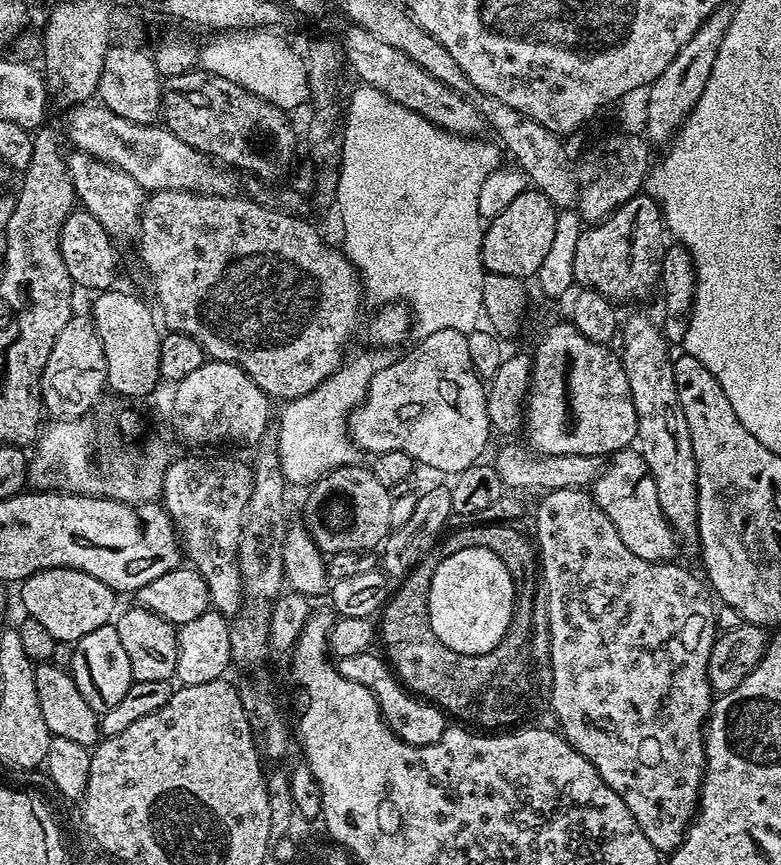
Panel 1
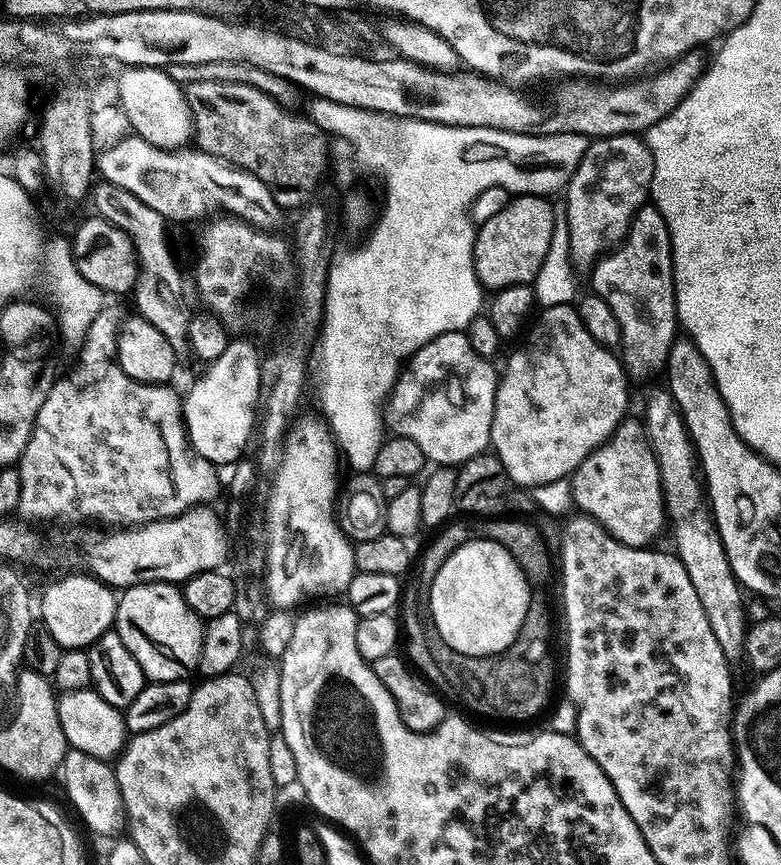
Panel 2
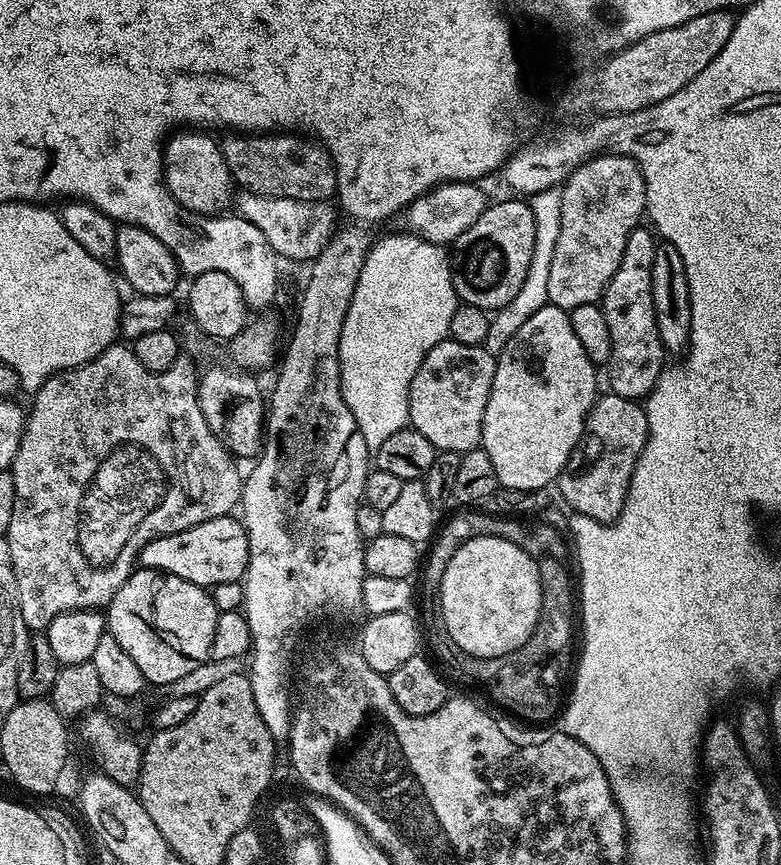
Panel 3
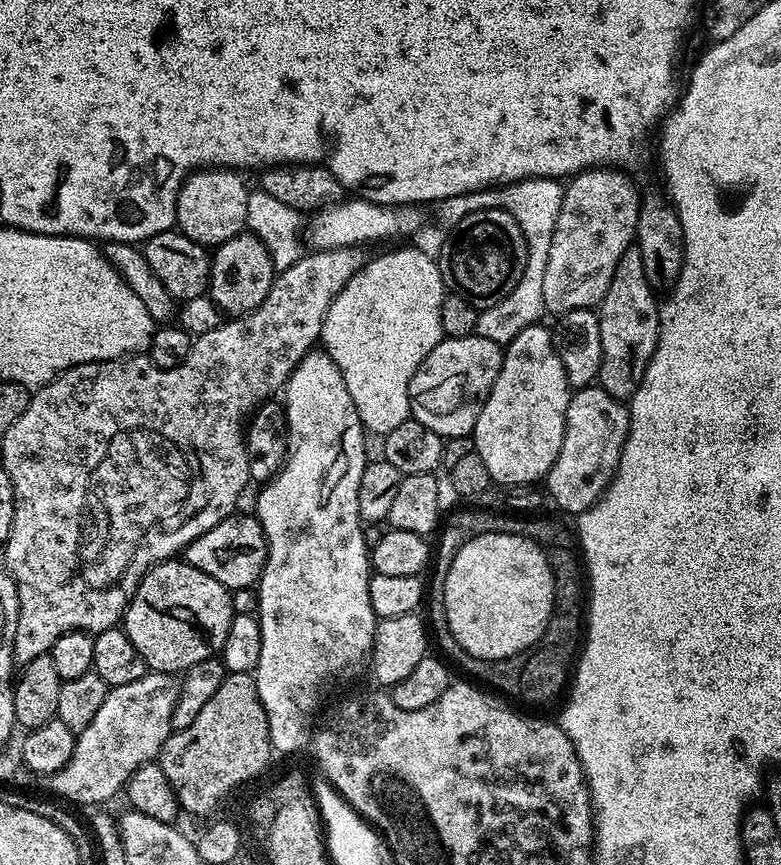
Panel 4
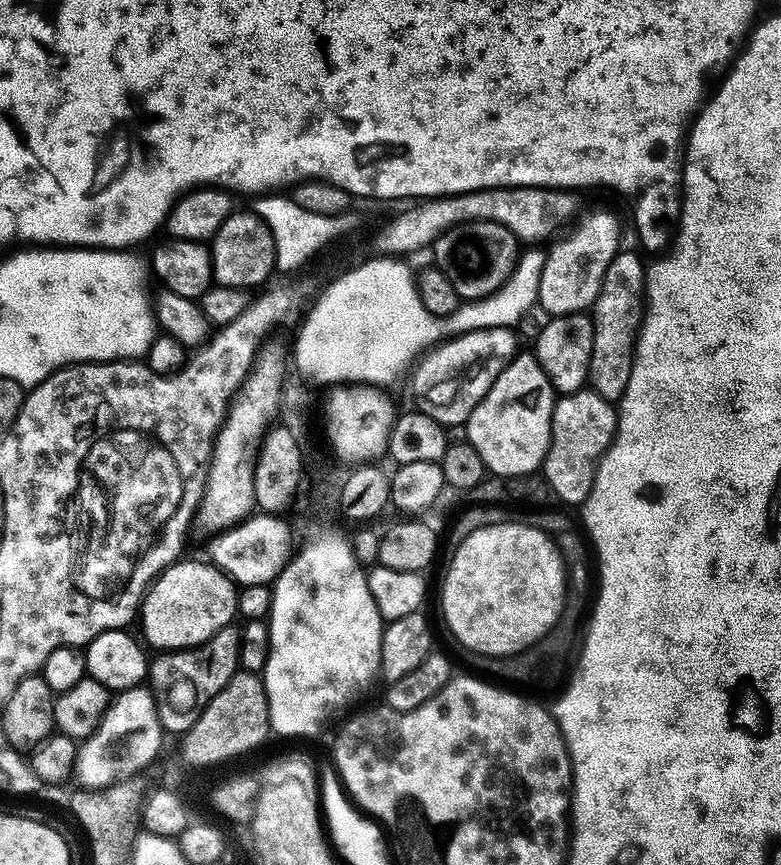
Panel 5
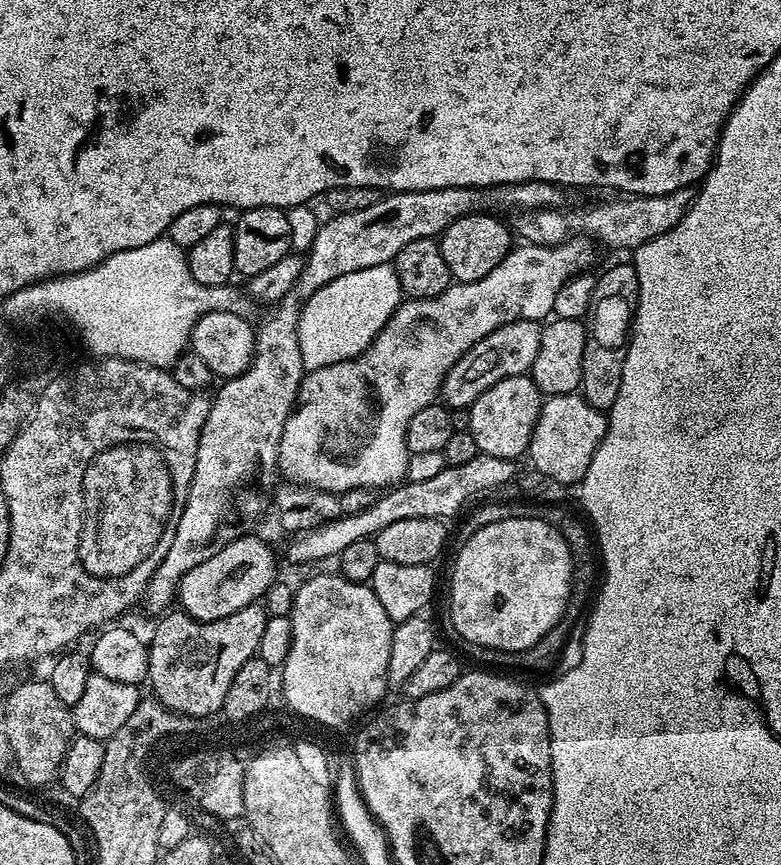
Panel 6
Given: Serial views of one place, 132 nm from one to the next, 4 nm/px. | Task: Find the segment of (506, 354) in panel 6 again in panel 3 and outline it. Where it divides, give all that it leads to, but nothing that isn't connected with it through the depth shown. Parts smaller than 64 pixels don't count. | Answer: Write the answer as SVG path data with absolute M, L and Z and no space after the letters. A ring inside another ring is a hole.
M443 340L426 354L408 387L408 419L441 453L463 454L480 444L482 418L494 382L496 356L478 344Z

